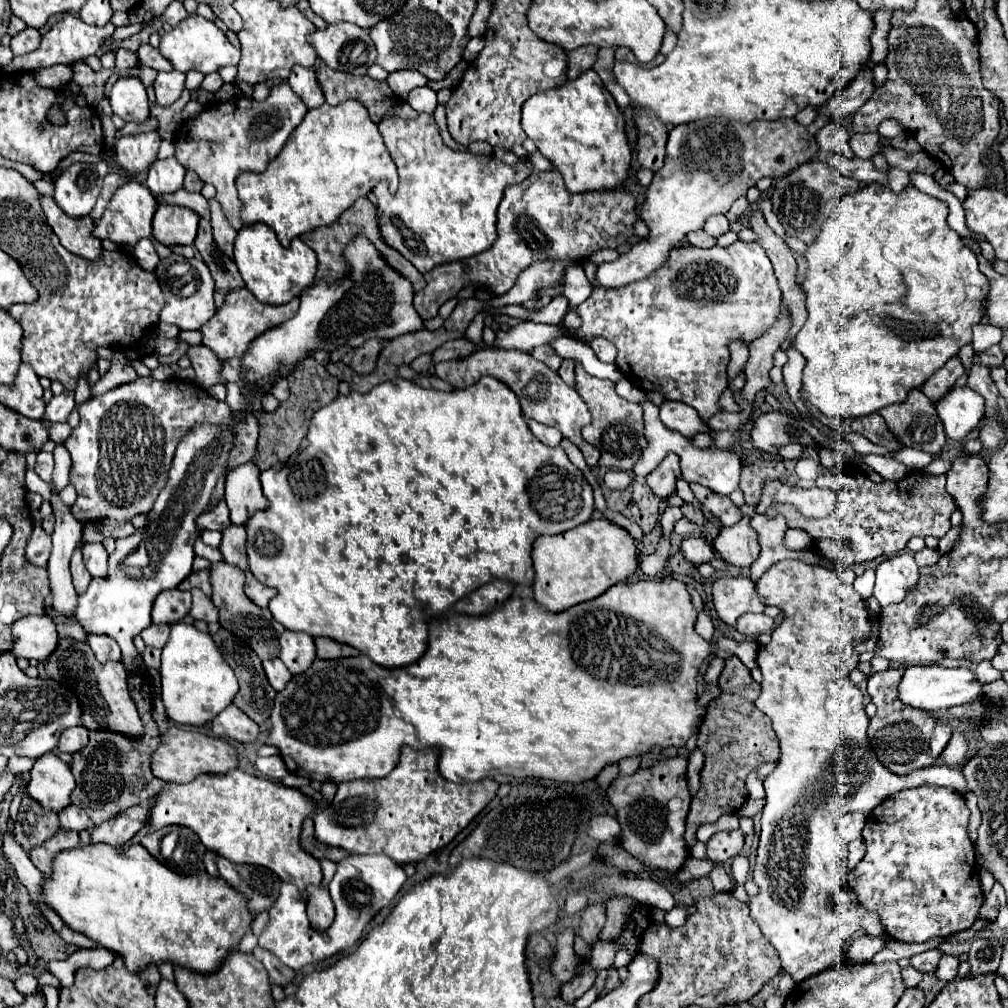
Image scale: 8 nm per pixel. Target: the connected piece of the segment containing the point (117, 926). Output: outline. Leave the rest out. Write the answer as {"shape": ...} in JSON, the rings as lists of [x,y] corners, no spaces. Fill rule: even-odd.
{"shape":[[[90,844],[60,852],[54,862],[52,878],[46,878],[42,894],[46,904],[60,914],[68,928],[86,934],[96,944],[102,944],[110,952],[118,954],[132,974],[146,970],[152,962],[170,962],[198,974],[216,972],[224,958],[232,950],[238,950],[242,936],[254,920],[246,908],[244,894],[232,890],[228,882],[222,878],[212,878],[208,872],[183,876],[176,874],[152,858],[152,854],[140,844],[132,844],[128,850],[108,844]]]}

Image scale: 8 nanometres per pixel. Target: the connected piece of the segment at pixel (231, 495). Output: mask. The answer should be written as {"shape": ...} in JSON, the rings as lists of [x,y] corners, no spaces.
{"shape":[[[246,462],[234,468],[226,478],[226,504],[230,510],[230,522],[236,526],[246,526],[256,510],[268,508],[258,476],[260,470],[252,462]]]}

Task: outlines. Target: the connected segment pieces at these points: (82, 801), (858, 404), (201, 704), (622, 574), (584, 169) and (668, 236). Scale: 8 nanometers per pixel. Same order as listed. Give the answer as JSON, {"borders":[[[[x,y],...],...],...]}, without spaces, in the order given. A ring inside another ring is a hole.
{"borders":[[[[138,672],[138,674],[128,676],[128,684],[130,684],[130,694],[134,696],[134,702],[140,710],[140,718],[144,724],[144,738],[132,740],[132,738],[126,738],[122,734],[108,732],[108,730],[90,732],[88,746],[76,752],[70,764],[70,770],[74,770],[74,778],[76,778],[76,788],[72,792],[72,804],[80,808],[84,806],[94,826],[100,826],[102,822],[128,810],[130,806],[156,798],[164,788],[164,782],[156,778],[150,770],[152,754],[156,746],[160,744],[158,726],[150,714],[152,712],[152,680],[148,672]]],[[[864,186],[856,194],[848,194],[840,198],[836,204],[836,210],[824,222],[818,238],[814,240],[812,246],[808,246],[806,252],[806,262],[808,262],[808,272],[804,280],[804,292],[806,292],[806,308],[808,308],[808,320],[798,332],[794,340],[794,348],[802,352],[806,358],[806,368],[804,368],[804,380],[802,380],[802,394],[814,404],[822,414],[826,416],[840,416],[840,418],[858,418],[858,416],[868,416],[878,412],[884,406],[904,402],[908,392],[914,388],[920,388],[940,366],[944,366],[952,356],[958,356],[960,348],[972,342],[972,326],[982,322],[984,318],[984,302],[988,298],[988,282],[984,274],[978,270],[978,260],[976,254],[962,244],[960,236],[946,224],[948,216],[948,206],[928,194],[922,194],[916,188],[906,190],[904,194],[894,194],[888,186]],[[828,266],[876,266],[876,270],[828,270]]],[[[186,622],[172,624],[170,638],[162,650],[160,674],[166,716],[176,724],[204,726],[212,722],[216,714],[232,704],[232,698],[238,690],[238,680],[232,668],[224,662],[210,634],[204,634]]],[[[606,518],[588,520],[564,534],[536,538],[534,550],[534,598],[550,612],[568,610],[580,602],[594,600],[610,586],[626,582],[638,568],[634,538]]],[[[594,70],[566,82],[556,90],[536,94],[522,106],[522,128],[536,140],[538,150],[562,174],[570,192],[612,190],[624,186],[630,170],[630,146],[624,132],[624,116],[614,98],[598,82]]],[[[704,118],[674,126],[666,144],[664,166],[654,172],[640,210],[640,218],[650,234],[626,254],[602,264],[596,272],[598,286],[624,286],[656,272],[668,260],[670,250],[682,242],[688,232],[700,230],[708,216],[726,214],[730,206],[740,196],[746,196],[748,188],[756,186],[760,178],[780,178],[808,162],[816,152],[816,140],[794,118],[780,118],[774,122],[756,120],[750,124],[724,118]]]]}

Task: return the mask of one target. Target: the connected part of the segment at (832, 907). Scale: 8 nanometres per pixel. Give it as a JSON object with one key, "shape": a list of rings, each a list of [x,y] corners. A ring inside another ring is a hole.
{"shape":[[[782,560],[762,574],[756,582],[756,592],[764,604],[774,604],[784,612],[784,620],[778,628],[774,628],[770,644],[758,650],[758,666],[764,680],[762,692],[756,700],[756,708],[772,720],[782,754],[774,772],[764,780],[766,806],[762,810],[762,832],[754,866],[754,882],[760,892],[758,896],[752,896],[750,914],[768,942],[778,950],[782,968],[794,978],[794,982],[802,982],[804,978],[814,976],[834,964],[842,956],[844,944],[854,932],[864,930],[870,936],[888,938],[880,916],[852,900],[852,896],[844,890],[844,874],[840,868],[848,856],[848,844],[836,832],[834,810],[848,802],[852,806],[854,802],[854,810],[868,814],[884,798],[904,788],[922,784],[950,786],[956,792],[966,794],[966,780],[960,768],[930,766],[924,770],[912,770],[912,774],[906,776],[896,776],[878,762],[866,734],[868,716],[864,712],[862,692],[850,680],[850,670],[858,666],[860,656],[854,646],[866,642],[872,632],[866,600],[854,590],[854,586],[846,586],[834,570],[810,566],[798,560]],[[836,750],[854,750],[854,796],[838,796],[828,790]]]}

